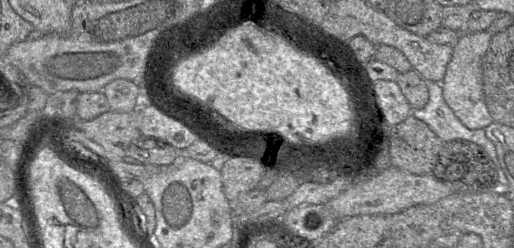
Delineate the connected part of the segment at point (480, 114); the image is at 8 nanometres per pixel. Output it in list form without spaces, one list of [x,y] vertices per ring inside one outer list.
[[[488,31],[462,33],[453,46],[452,57],[441,82],[445,102],[470,130],[485,129],[493,122],[485,104],[482,85],[482,60],[492,36]]]

